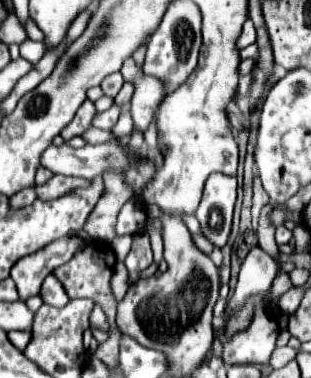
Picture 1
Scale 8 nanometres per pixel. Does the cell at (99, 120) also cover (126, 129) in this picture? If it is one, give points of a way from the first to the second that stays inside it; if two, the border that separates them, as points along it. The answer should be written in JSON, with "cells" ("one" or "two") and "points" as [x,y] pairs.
{"cells":"two","points":[[111,130],[112,127],[116,125],[119,118]]}

